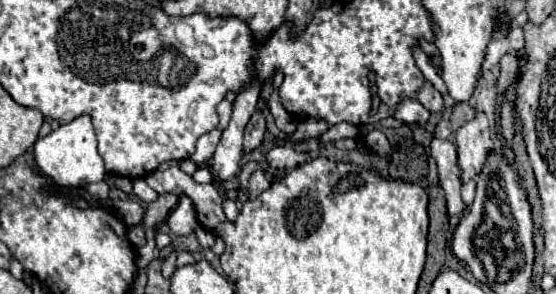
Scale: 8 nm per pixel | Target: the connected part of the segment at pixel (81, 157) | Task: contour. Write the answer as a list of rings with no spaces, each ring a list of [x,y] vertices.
[[[87,115],[73,119],[67,125],[61,125],[57,131],[51,131],[47,137],[37,139],[33,145],[35,163],[39,165],[41,173],[53,181],[53,185],[63,189],[85,189],[91,183],[105,179],[103,159],[97,153],[97,139]]]

